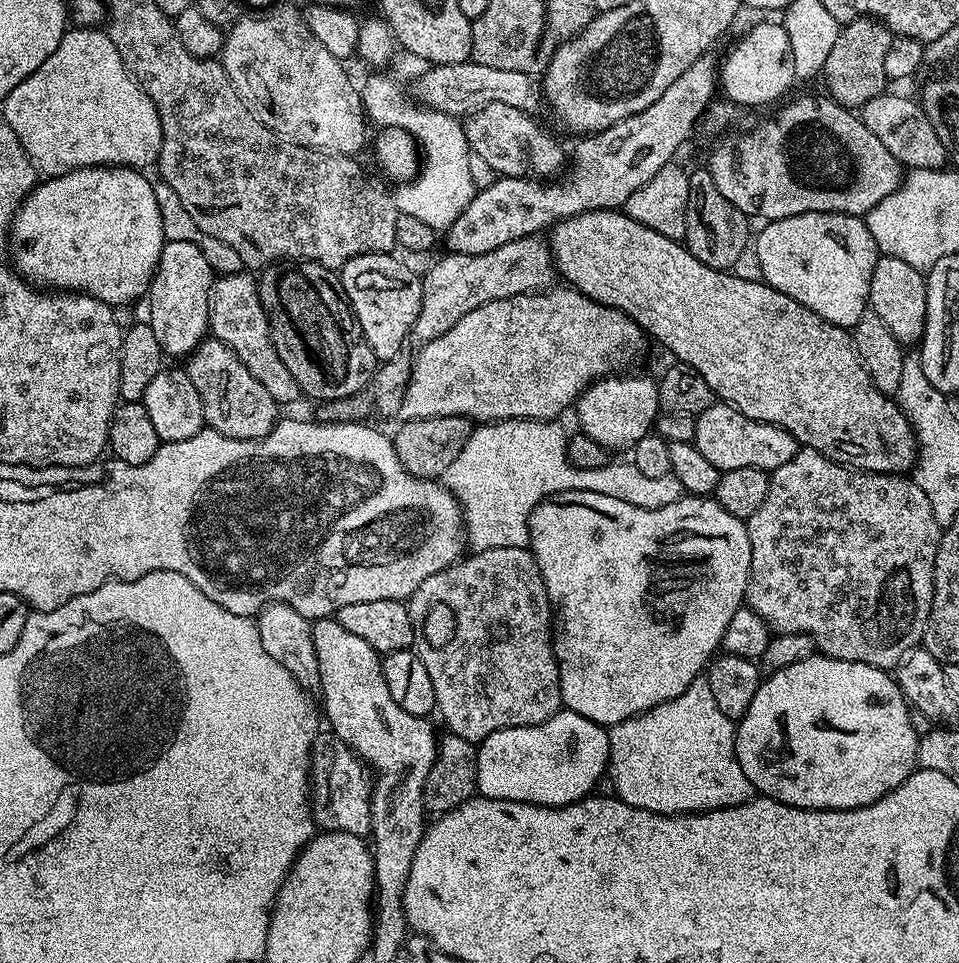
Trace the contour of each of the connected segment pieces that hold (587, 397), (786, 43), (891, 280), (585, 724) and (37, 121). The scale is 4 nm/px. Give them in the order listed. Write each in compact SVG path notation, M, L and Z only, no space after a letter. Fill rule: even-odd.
M613 374L605 376L602 380L595 380L591 386L583 392L574 405L574 413L580 419L579 431L584 432L594 442L609 450L624 448L631 450L644 436L653 431L656 418L662 409L660 406L660 385L655 379L648 376L624 376L628 374Z
M783 23L756 24L728 53L718 68L718 84L727 99L737 106L770 104L791 84L797 83L794 58L790 54L790 38Z
M881 255L870 278L868 303L871 315L882 318L882 322L886 322L886 330L890 330L900 344L919 345L926 330L927 289L928 281L921 269L910 266L910 262L902 262L902 258Z
M561 710L541 724L503 728L480 741L476 749L476 790L495 800L561 808L597 791L596 783L605 779L611 756L605 725Z
M96 26L69 27L65 31L62 42L58 42L58 50L54 50L54 54L50 54L50 58L46 58L46 62L42 62L42 66L38 66L38 70L34 70L34 74L30 74L22 82L18 82L18 86L14 86L14 90L10 90L10 94L2 101L2 114L6 118L6 122L10 122L10 130L14 130L18 142L26 150L28 157L31 158L37 173L44 178L70 174L79 168L98 168L101 166L148 170L148 167L151 164L153 167L160 158L162 122L158 118L158 110L152 99L141 90L128 67L122 62L122 54L118 54L118 46L114 46L114 42L108 37L107 31Z

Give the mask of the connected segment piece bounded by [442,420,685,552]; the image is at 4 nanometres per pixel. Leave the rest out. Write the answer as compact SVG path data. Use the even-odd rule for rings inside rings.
M498 420L473 427L462 454L450 462L442 483L460 503L469 549L525 547L528 520L543 500L560 492L593 492L630 502L639 508L661 508L678 502L684 488L674 475L650 478L631 462L609 462L598 470L575 468L568 460L568 436L550 420Z

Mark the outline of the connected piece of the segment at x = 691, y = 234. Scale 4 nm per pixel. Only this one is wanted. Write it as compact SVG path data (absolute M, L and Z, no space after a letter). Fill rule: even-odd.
M694 170L688 172L690 182L690 194L688 195L688 209L686 210L686 234L684 240L689 252L711 268L721 270L735 269L735 264L739 262L740 255L744 252L744 247L749 247L750 232L748 236L749 217L734 206L734 202L729 202L718 186L714 186L714 178L707 170Z

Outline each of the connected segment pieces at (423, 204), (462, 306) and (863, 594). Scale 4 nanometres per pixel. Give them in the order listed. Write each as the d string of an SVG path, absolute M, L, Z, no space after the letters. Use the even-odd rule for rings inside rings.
M372 76L362 84L364 110L377 129L405 128L422 149L422 167L415 178L401 183L395 189L396 209L400 214L411 214L426 222L426 226L447 230L466 210L478 189L471 178L471 160L468 139L463 123L455 115L438 109L403 104L400 101L400 84L388 76Z
M539 235L518 238L514 242L506 242L506 246L498 246L498 250L490 250L486 254L458 254L457 252L444 254L444 257L428 273L423 273L420 282L422 306L418 310L418 318L412 327L411 339L416 340L417 345L422 345L434 338L442 338L448 333L450 326L462 322L462 318L466 318L466 314L470 314L470 310L478 310L478 306L482 306L486 302L547 289L554 280L554 261L549 241L540 239L544 238Z
M801 447L790 462L771 469L766 498L746 523L750 534L750 578L746 586L746 604L768 623L773 633L801 632L815 642L823 655L885 670L895 669L923 641L924 627L928 625L928 615L932 609L932 575L942 529L934 518L934 510L930 510L930 498L922 494L915 479L904 474L887 476L881 472L845 468L818 450Z

